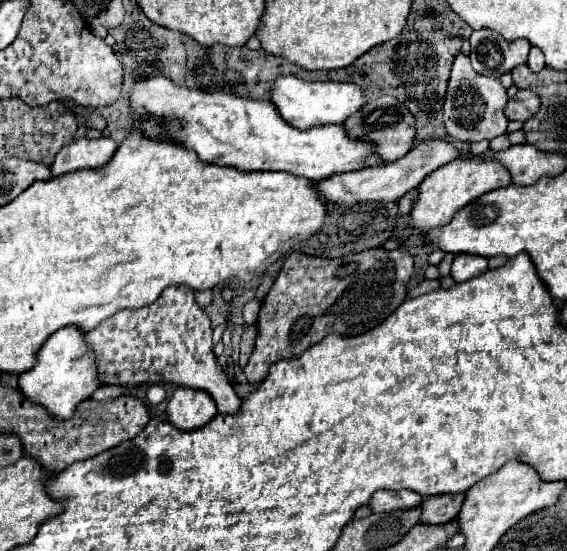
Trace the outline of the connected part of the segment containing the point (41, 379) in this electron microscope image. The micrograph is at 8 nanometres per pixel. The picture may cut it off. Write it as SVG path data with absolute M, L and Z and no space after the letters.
M73 325L59 329L41 347L37 355L37 365L19 377L21 393L29 401L43 405L51 415L59 419L69 419L75 413L77 405L89 399L101 387L97 357L93 353L95 351L87 347L85 333L79 333L79 329L75 329Z

